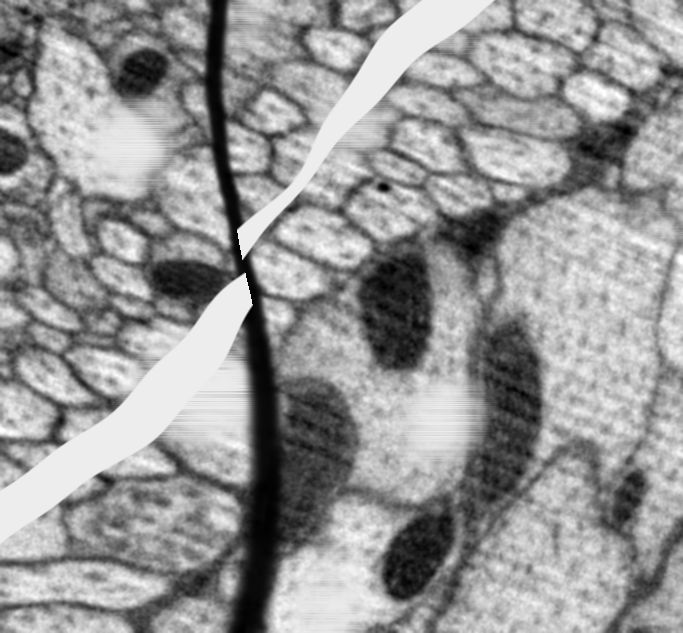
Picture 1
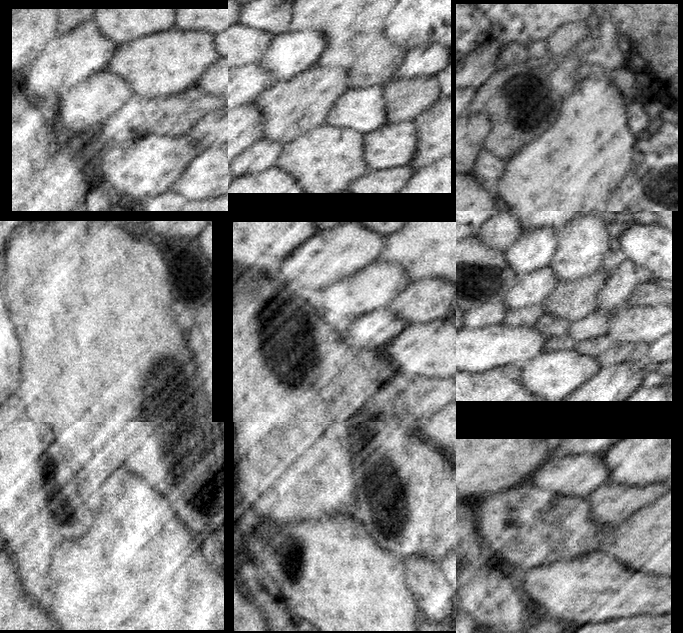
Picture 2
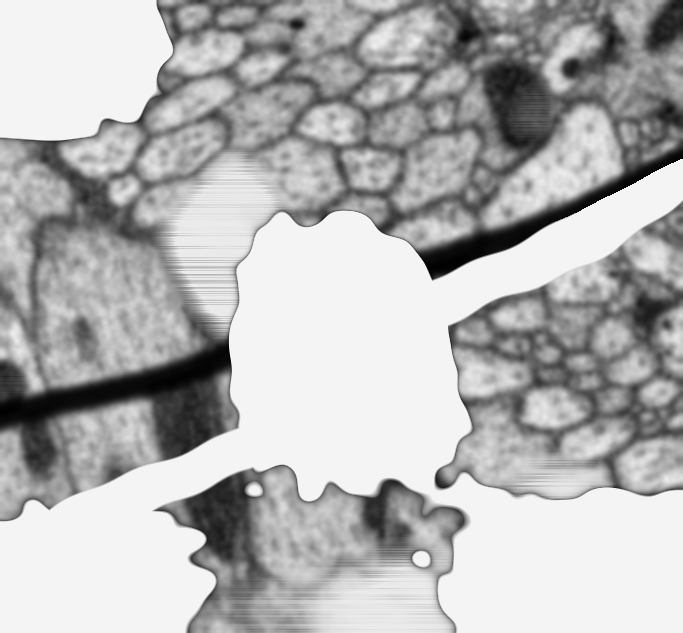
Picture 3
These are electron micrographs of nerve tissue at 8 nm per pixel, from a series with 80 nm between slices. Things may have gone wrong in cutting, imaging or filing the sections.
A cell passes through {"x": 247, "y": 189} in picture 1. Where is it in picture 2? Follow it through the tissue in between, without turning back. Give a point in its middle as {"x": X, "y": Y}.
{"x": 375, "y": 188}

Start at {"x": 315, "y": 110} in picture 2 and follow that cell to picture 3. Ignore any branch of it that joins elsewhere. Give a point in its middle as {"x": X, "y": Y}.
{"x": 257, "y": 117}

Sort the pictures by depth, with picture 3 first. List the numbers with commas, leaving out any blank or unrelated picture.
3, 2, 1

